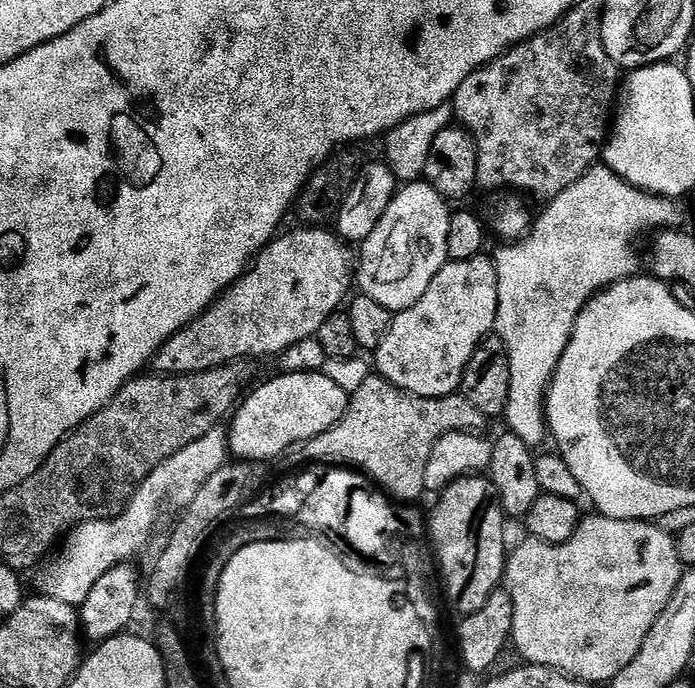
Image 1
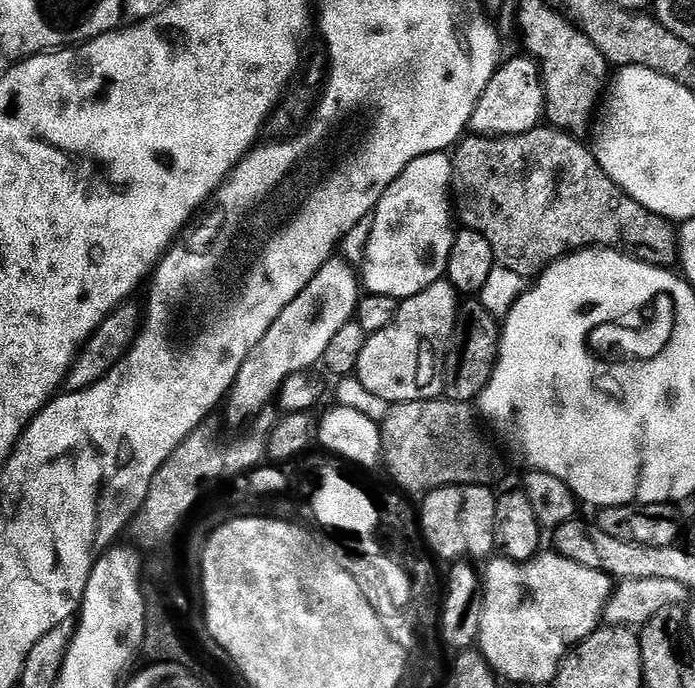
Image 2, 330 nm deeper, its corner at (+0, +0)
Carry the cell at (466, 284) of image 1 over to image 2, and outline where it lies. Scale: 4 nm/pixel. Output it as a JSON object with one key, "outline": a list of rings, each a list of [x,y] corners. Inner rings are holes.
{"outline":[[[447,278],[426,286],[409,300],[400,301],[394,322],[386,330],[369,335],[354,375],[370,394],[378,394],[389,406],[415,400],[434,400],[444,391],[442,357],[456,329],[458,293]]]}

